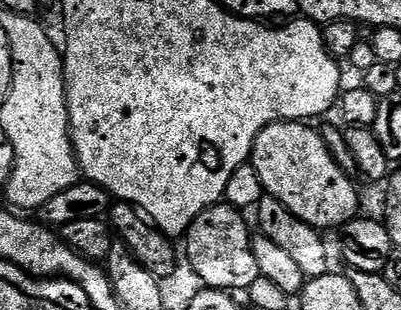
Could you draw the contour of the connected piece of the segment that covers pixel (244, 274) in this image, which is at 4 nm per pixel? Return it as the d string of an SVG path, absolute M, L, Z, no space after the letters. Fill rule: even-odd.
M219 204L210 206L186 231L184 258L196 270L204 287L227 292L249 291L250 285L260 276L256 268L256 256L252 256L252 226L245 222L243 211Z

